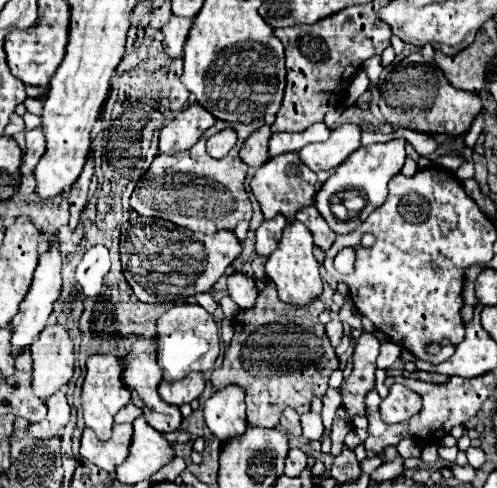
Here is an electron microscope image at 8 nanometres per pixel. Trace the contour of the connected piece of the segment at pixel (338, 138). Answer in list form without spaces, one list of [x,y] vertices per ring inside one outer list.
[[[340,125],[330,133],[330,139],[324,143],[308,143],[300,149],[300,161],[312,171],[336,169],[342,165],[350,153],[360,147],[360,129],[356,125]]]

